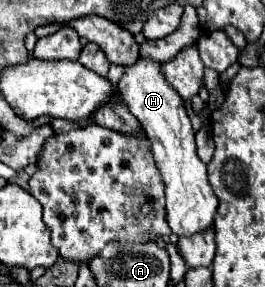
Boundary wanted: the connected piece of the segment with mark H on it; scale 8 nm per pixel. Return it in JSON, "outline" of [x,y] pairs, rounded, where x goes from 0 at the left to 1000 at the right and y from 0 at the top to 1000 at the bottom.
{"outline":[[[521,202],[506,230],[475,237],[460,279],[445,286],[453,341],[483,369],[483,383],[521,411],[536,432],[558,488],[574,495],[574,537],[589,551],[589,571],[604,578],[611,620],[626,634],[626,760],[649,794],[649,808],[679,829],[672,836],[672,878],[694,899],[709,934],[755,934],[792,927],[808,899],[808,753],[823,732],[823,690],[785,634],[785,592],[777,571],[740,537],[732,502],[732,453],[717,432],[717,411],[694,383],[694,355],[672,334],[664,314],[649,314],[642,293],[626,293],[619,265],[604,258],[596,216],[558,216]]]}

